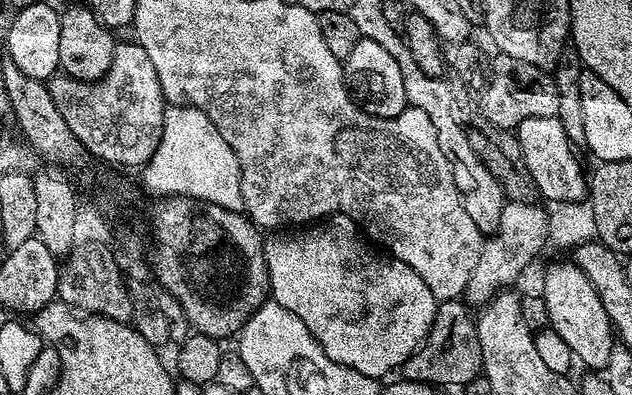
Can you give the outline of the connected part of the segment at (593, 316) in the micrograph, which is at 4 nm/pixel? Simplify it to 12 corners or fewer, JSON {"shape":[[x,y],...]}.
{"shape":[[573,262],[543,274],[549,327],[586,370],[605,369],[616,333]]}

